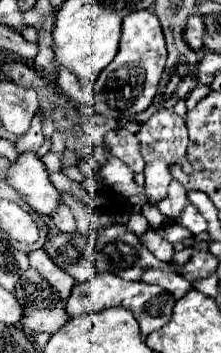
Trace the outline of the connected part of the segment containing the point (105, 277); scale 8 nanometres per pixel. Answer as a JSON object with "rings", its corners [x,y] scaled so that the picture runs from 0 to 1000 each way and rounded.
{"rings":[[[434,773],[407,796],[389,802],[353,802],[326,819],[326,836],[299,853],[299,887],[317,898],[353,898],[380,887],[416,887],[416,881],[471,881],[498,870],[570,870],[606,887],[643,949],[679,949],[688,938],[715,938],[724,926],[742,926],[769,898],[778,898],[778,870],[787,870],[796,847],[778,841],[778,830],[724,819],[715,807],[670,807],[643,796],[570,796],[552,785],[525,785],[516,773]]]}

